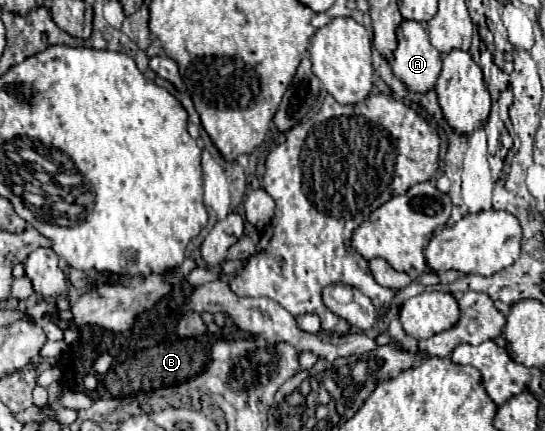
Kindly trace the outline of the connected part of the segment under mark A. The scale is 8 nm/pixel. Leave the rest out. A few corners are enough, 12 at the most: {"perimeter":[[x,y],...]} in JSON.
{"perimeter":[[402,20],[394,76],[410,90],[434,90],[442,70],[420,22]]}

